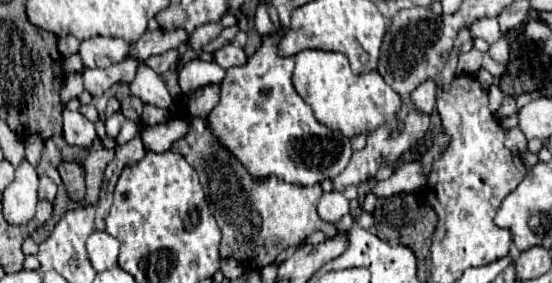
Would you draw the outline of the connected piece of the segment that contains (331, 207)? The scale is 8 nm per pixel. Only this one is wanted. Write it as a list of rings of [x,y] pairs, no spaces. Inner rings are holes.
[[[331,191],[331,193],[323,193],[319,205],[317,205],[319,217],[327,223],[337,223],[343,215],[349,213],[349,201],[343,197],[343,193]]]

